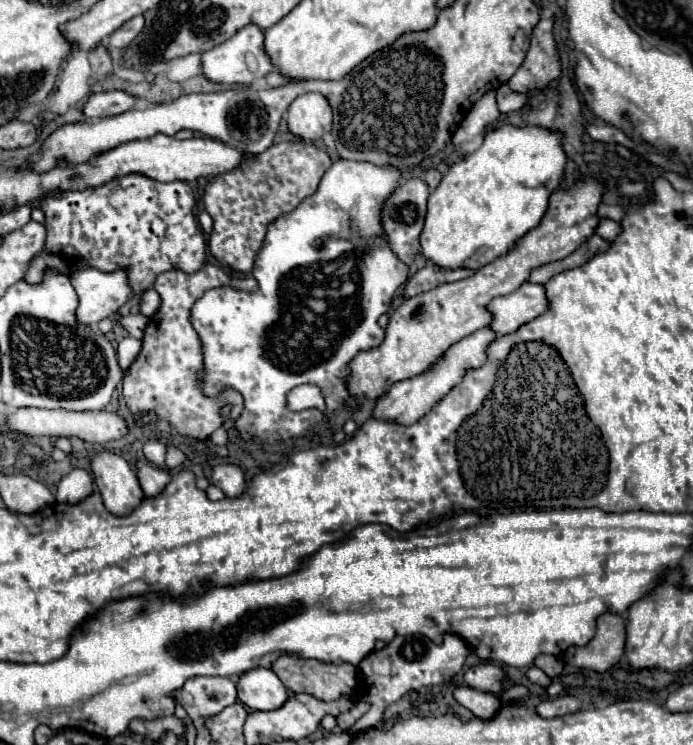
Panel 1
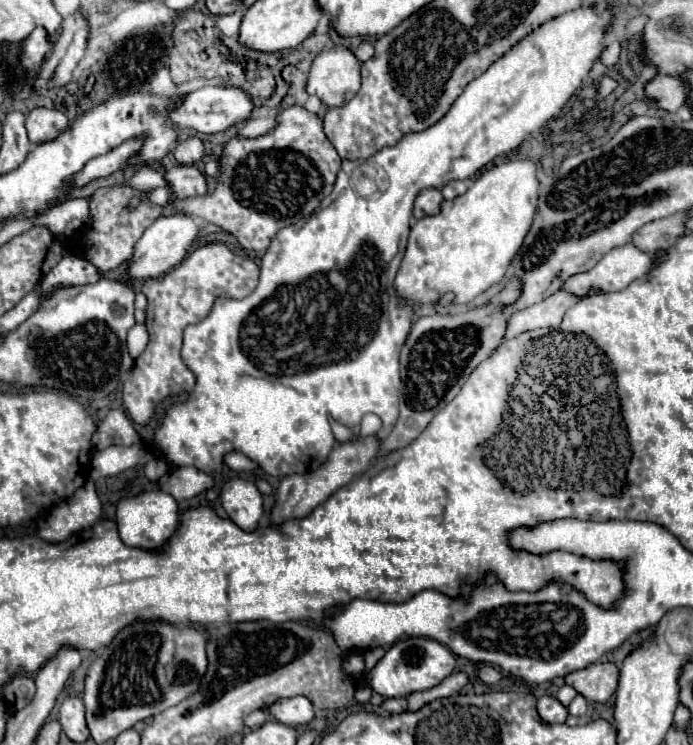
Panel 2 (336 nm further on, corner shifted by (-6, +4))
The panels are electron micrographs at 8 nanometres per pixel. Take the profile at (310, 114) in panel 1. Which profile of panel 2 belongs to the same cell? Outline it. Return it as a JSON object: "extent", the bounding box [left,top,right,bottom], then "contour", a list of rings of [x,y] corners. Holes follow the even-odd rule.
{"extent":[307,45,361,107],"contour":[[[337,45],[321,51],[311,67],[307,91],[317,95],[327,107],[347,103],[361,85],[361,63],[349,47]]]}

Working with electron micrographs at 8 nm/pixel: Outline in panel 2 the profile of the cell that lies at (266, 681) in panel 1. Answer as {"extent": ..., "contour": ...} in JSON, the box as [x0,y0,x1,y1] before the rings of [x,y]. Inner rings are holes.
{"extent":[269,697,313,725],"contour":[[[307,697],[279,699],[269,707],[269,713],[283,725],[307,725],[313,719],[313,705]]]}

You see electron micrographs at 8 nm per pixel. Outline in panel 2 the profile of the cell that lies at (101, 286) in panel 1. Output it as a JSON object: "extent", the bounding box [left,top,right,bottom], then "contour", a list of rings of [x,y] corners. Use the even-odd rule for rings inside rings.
{"extent":[129,215,199,281],"contour":[[[189,215],[159,217],[143,233],[143,237],[137,241],[135,253],[133,253],[131,261],[129,261],[129,279],[131,281],[135,281],[135,279],[151,279],[151,277],[167,273],[169,269],[173,269],[177,263],[183,261],[183,257],[187,255],[187,251],[193,245],[197,235],[199,235],[199,227]]]}

